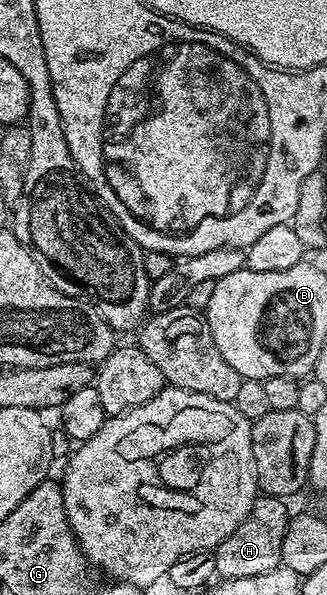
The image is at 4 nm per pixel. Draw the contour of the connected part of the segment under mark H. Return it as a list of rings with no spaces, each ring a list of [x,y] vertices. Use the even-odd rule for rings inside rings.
[[[259,496],[253,501],[251,512],[247,512],[243,524],[239,524],[239,528],[235,528],[235,532],[231,532],[231,536],[212,551],[218,579],[258,576],[281,566],[283,532],[287,532],[291,517],[291,510],[285,505],[282,499],[272,496]]]

